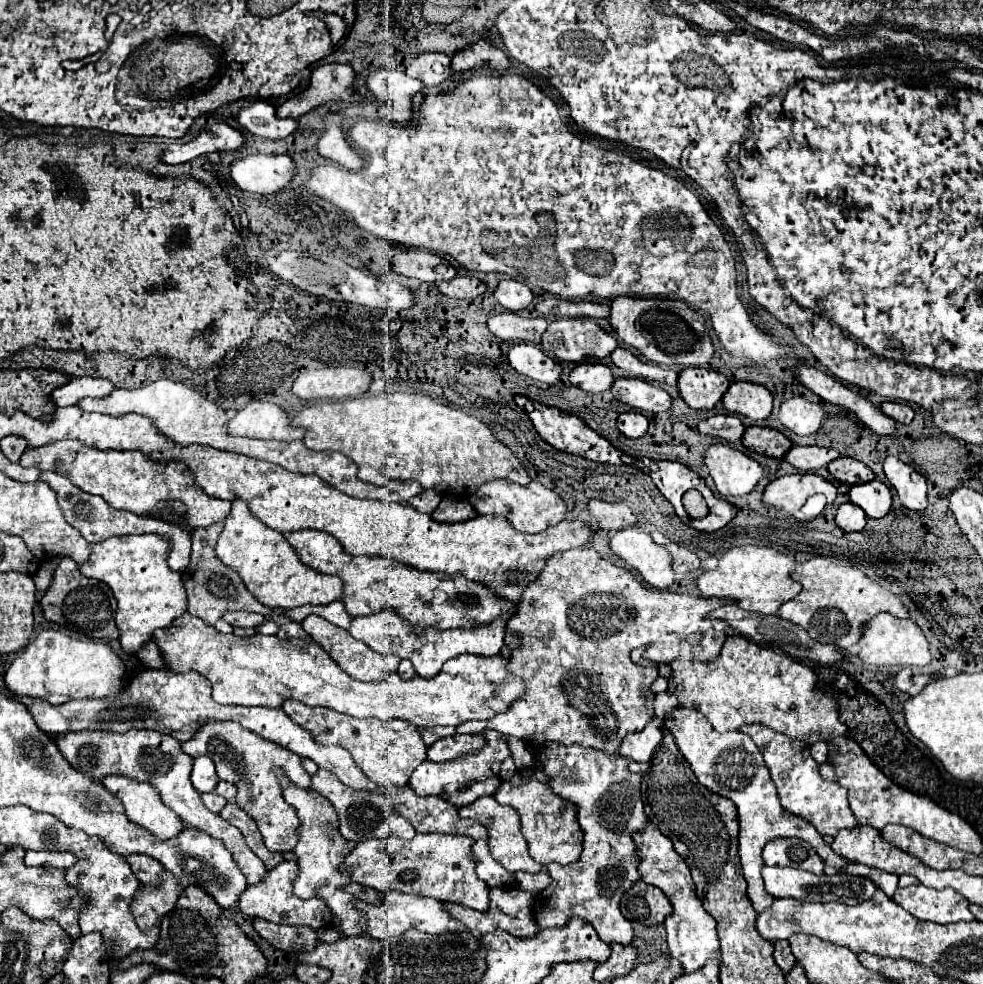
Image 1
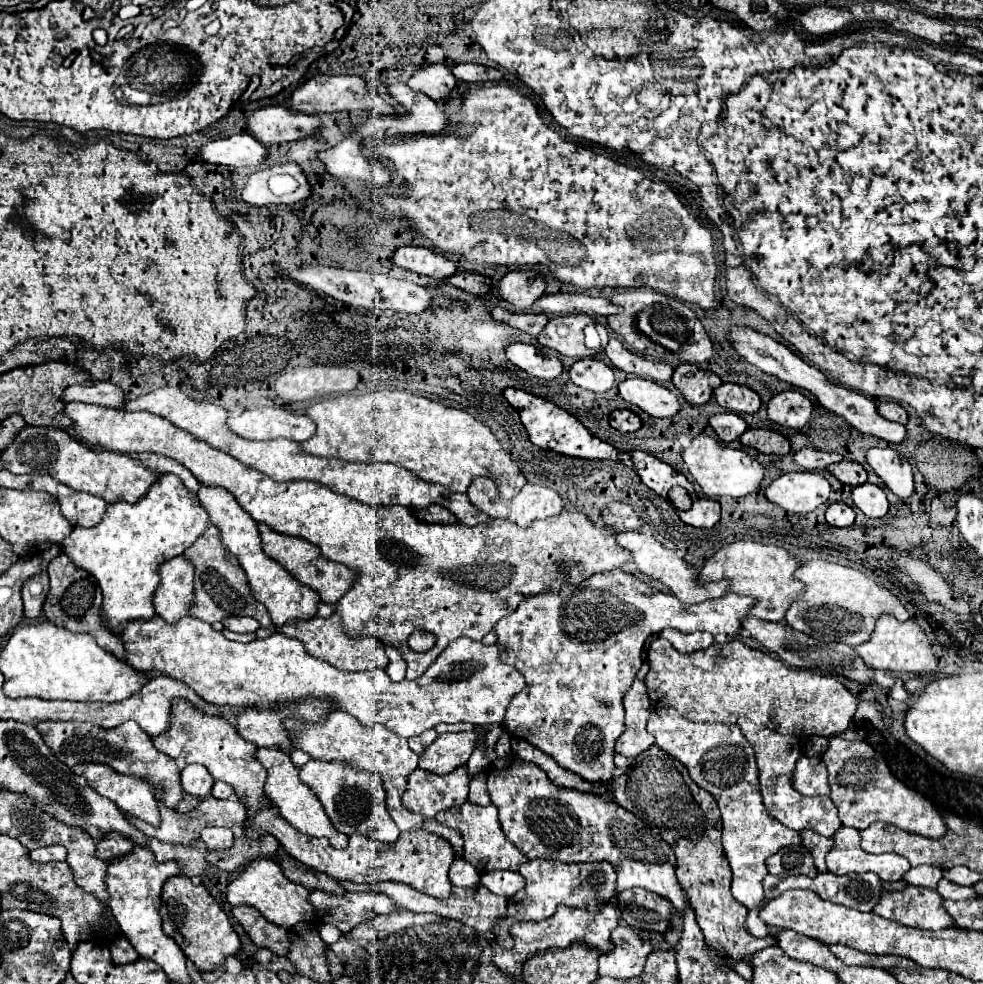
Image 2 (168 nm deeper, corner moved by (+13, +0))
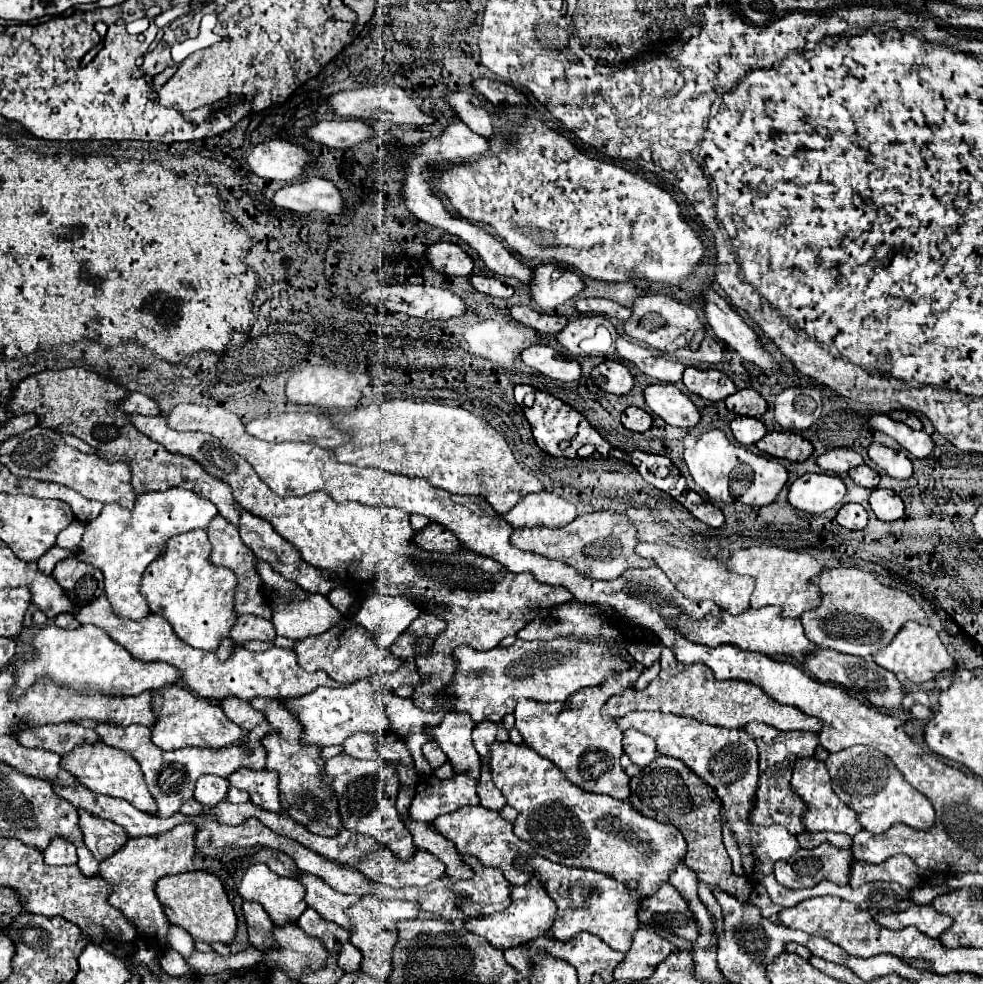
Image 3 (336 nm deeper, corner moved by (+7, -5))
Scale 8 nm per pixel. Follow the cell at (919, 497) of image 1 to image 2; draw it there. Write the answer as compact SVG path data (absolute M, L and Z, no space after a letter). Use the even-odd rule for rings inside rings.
M870 448L866 452L866 460L872 470L882 478L882 482L890 488L890 492L902 500L914 494L914 474L912 466L898 456L892 448Z

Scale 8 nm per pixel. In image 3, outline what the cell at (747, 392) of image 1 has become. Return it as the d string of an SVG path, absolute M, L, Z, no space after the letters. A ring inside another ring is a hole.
M740 389L734 395L726 397L726 407L736 415L748 417L762 417L766 413L766 401L754 389Z

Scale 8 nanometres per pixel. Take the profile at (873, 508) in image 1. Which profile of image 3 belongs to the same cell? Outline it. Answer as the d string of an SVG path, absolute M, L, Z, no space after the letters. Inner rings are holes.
M874 489L870 507L880 521L896 521L904 515L904 501L892 489Z

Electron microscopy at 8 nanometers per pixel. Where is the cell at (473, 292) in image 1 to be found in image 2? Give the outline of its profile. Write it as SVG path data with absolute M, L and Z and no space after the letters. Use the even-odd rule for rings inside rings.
M464 272L464 274L454 274L450 276L448 280L444 280L446 284L452 284L464 292L470 292L470 294L486 294L488 288L490 288L490 282L488 278L480 276L480 274L470 274L470 272Z

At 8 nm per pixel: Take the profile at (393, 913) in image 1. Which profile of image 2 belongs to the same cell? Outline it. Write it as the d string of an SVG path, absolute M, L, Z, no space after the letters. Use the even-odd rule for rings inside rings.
M320 890L310 892L310 902L322 922L336 926L340 932L350 932L354 926L370 922L380 914L400 910L388 896L376 892L346 892L344 896L326 894Z

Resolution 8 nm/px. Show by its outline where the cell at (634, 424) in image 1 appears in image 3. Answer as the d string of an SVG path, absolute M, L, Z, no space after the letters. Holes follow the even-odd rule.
M628 407L622 413L622 425L630 431L648 431L652 427L652 417L644 409L638 407Z

